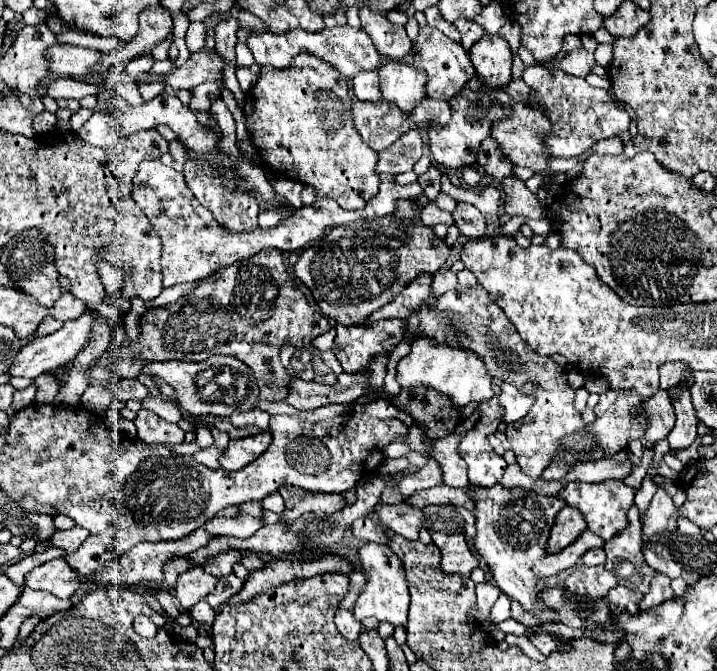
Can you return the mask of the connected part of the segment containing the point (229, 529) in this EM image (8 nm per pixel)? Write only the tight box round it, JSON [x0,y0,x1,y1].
[206,516,262,538]

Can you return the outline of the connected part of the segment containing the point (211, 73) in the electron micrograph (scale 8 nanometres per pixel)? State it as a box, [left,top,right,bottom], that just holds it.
[166,48,224,90]

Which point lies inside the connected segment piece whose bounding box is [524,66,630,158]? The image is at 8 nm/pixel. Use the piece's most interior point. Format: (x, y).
(581, 115)

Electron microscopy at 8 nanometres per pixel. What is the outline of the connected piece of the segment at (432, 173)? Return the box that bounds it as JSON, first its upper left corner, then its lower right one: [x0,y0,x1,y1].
[418,166,442,200]

